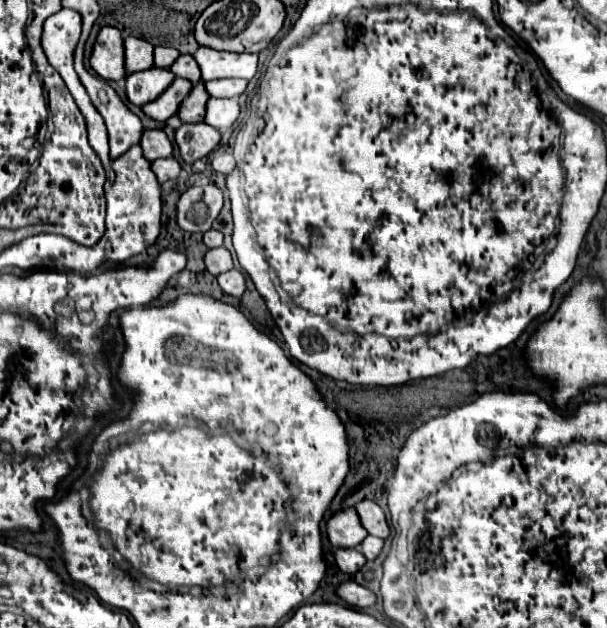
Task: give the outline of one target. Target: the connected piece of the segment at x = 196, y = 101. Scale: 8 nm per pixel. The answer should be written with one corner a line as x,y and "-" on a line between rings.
198,81
192,87
192,93
180,105
178,117
184,123
200,123
200,121
204,121
204,111
206,111
208,99
210,99
210,95
204,91
204,81

